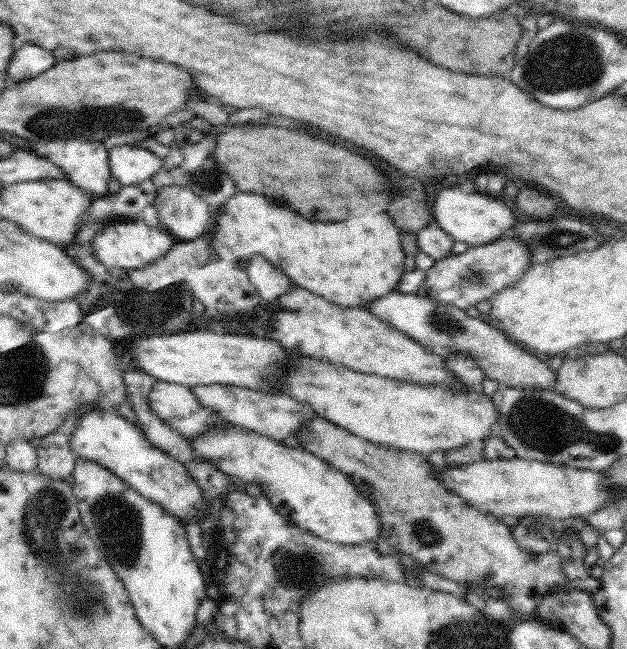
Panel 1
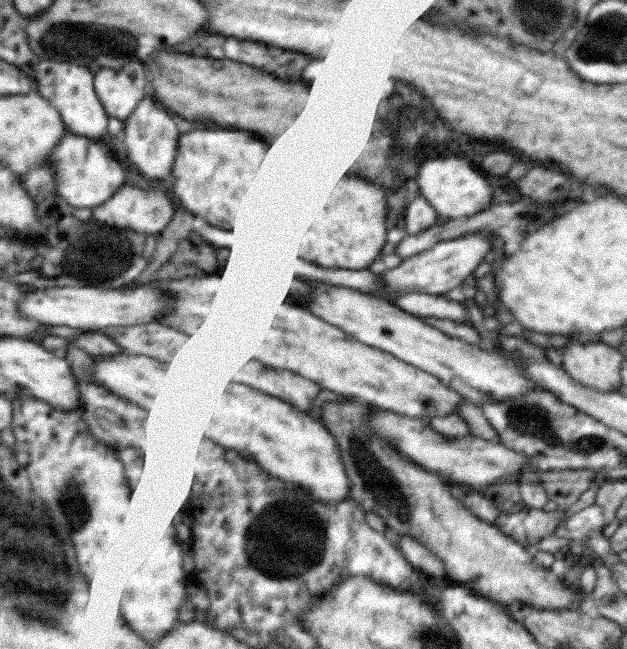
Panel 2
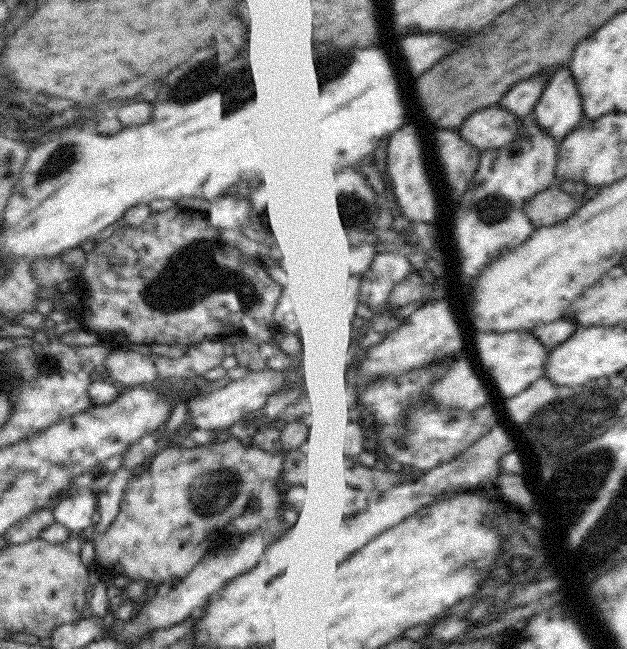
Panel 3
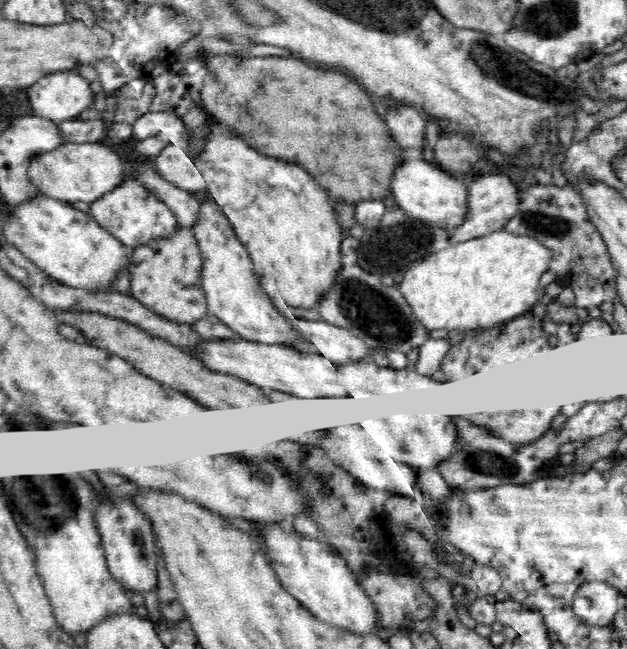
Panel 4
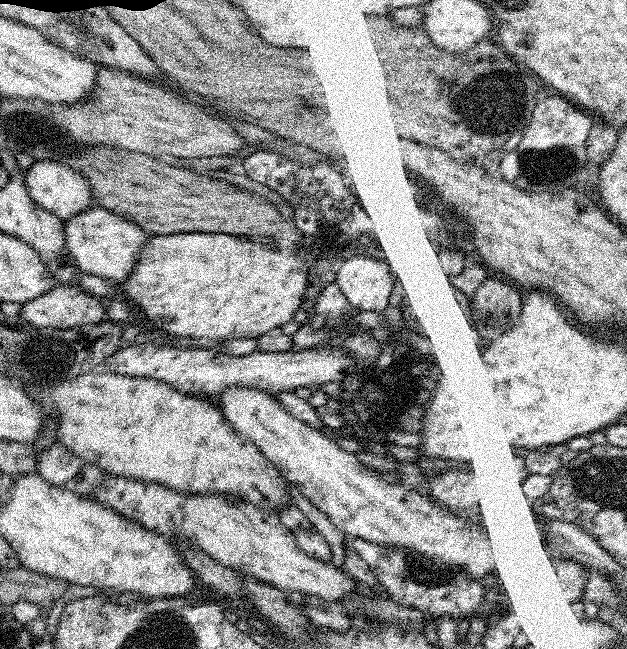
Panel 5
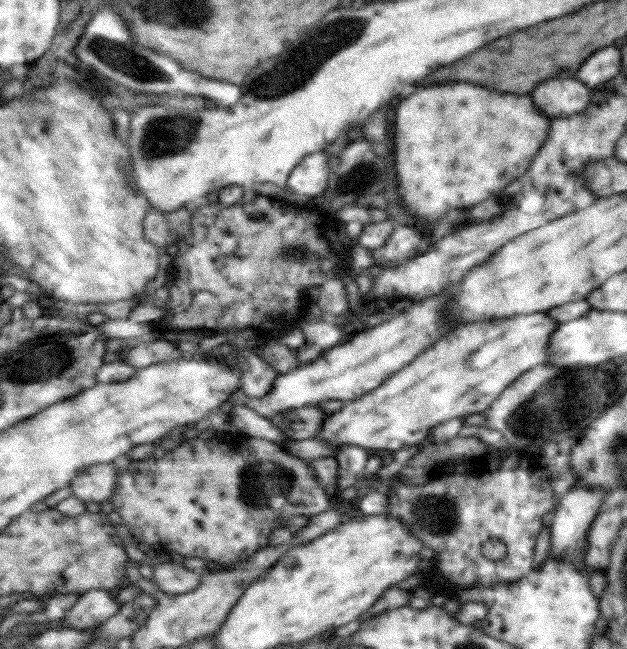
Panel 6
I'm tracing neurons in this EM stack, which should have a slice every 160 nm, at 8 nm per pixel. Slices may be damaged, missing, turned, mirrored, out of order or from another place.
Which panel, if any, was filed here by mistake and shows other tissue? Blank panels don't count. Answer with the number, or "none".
none

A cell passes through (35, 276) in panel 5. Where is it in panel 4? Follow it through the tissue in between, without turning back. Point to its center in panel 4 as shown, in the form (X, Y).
(134, 214)

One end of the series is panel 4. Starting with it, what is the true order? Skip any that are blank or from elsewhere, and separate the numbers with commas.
4, 1, 2, 5, 6, 3

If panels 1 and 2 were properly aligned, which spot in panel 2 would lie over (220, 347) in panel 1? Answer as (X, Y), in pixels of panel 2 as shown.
(167, 296)

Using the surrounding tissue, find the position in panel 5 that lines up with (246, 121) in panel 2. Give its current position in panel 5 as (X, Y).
(258, 233)

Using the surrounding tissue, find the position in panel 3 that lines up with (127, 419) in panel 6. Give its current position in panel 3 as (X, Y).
(100, 434)

